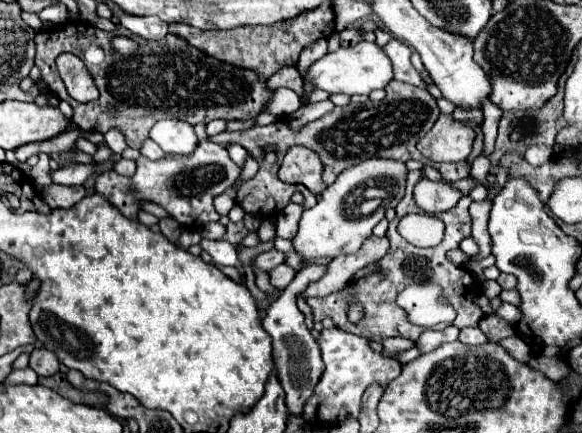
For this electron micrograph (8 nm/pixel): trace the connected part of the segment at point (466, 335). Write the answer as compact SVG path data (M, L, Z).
M463 327L459 333L459 341L465 345L481 345L487 343L487 337L477 327Z

